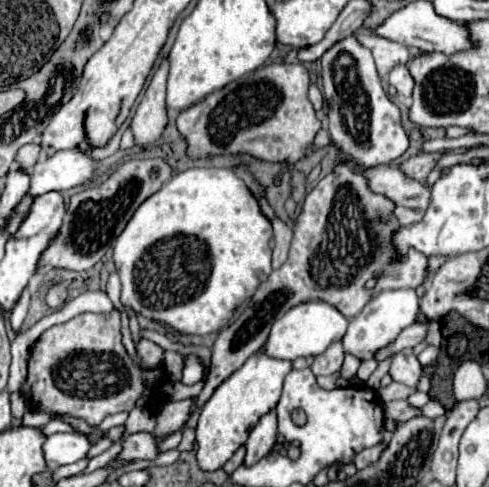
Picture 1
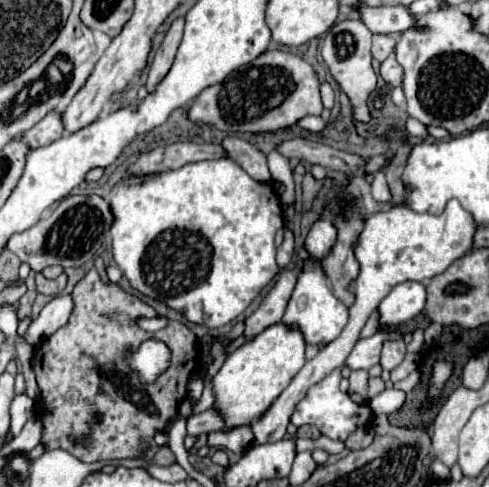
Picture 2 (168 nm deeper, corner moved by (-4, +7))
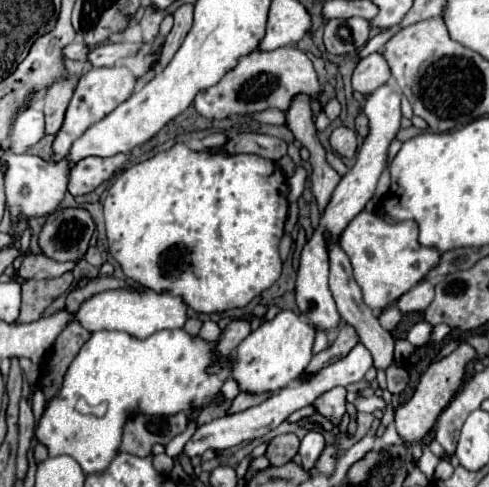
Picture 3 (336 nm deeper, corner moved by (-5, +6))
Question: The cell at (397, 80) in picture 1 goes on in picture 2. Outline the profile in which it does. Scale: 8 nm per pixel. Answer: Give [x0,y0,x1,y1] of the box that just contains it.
[380,55,402,87]

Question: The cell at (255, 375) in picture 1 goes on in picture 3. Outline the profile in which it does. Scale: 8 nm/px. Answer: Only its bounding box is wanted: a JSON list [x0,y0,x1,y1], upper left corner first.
[231,310,315,392]

